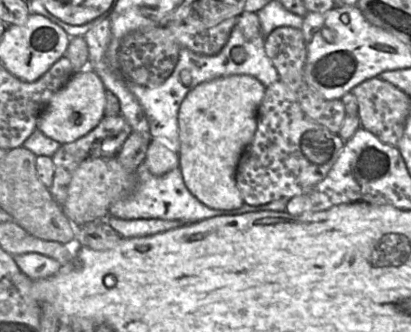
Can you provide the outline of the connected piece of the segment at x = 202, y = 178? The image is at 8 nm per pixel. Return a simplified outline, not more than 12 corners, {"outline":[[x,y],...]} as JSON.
{"outline":[[197,85],[178,113],[179,168],[204,205],[244,204],[236,183],[266,87]]}

